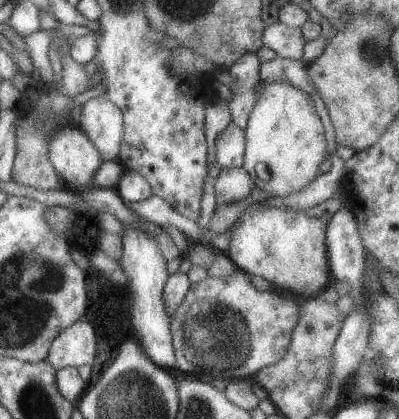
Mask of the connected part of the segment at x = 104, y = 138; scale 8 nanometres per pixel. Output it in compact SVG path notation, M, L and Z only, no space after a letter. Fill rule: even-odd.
M102 93L83 104L78 126L100 153L102 163L119 160L125 125L120 108L112 104L106 94Z

